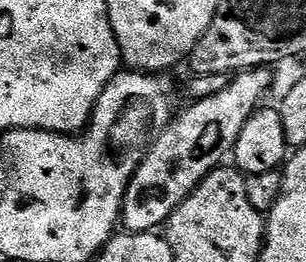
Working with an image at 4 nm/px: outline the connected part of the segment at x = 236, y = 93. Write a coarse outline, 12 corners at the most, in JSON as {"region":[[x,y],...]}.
{"region":[[244,70],[160,134],[121,226],[160,229],[224,165],[271,86]]}

